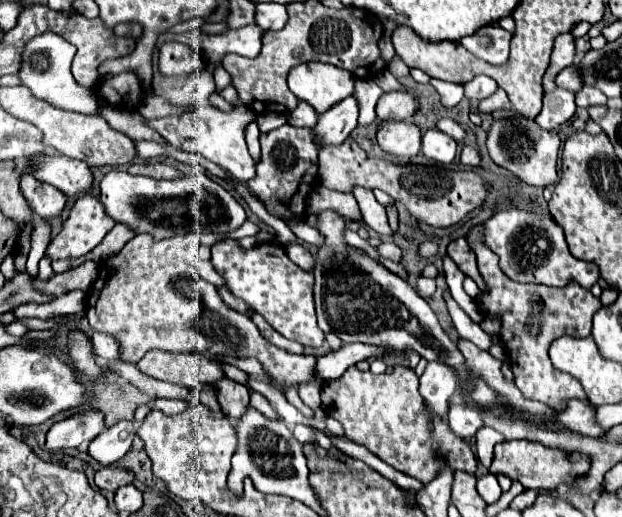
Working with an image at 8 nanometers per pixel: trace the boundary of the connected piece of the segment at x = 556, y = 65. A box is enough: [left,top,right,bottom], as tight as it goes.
[544,33,576,91]

